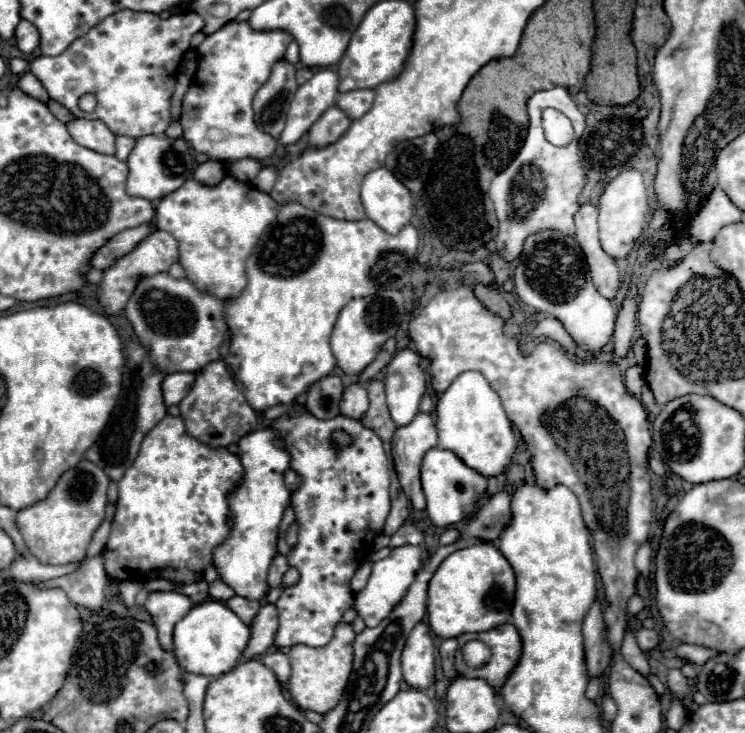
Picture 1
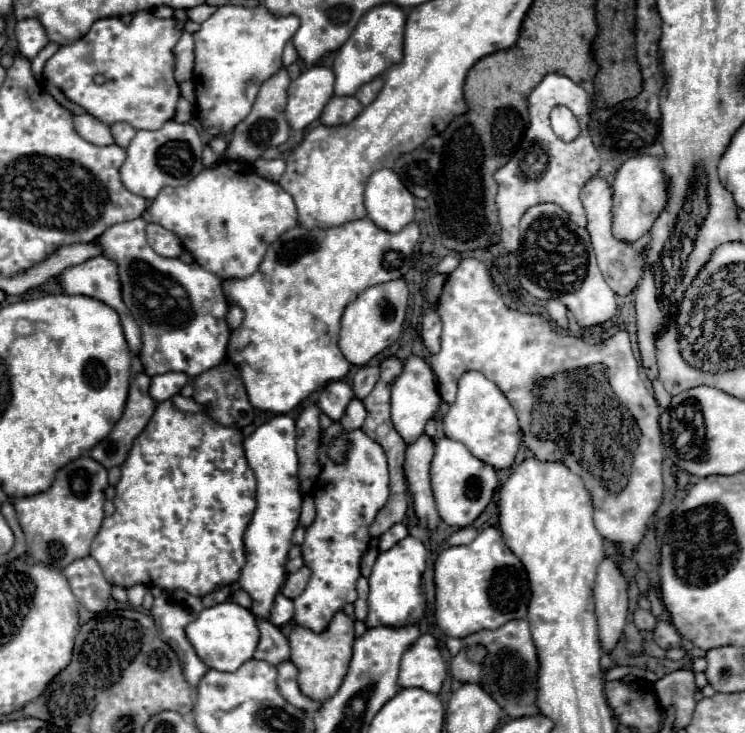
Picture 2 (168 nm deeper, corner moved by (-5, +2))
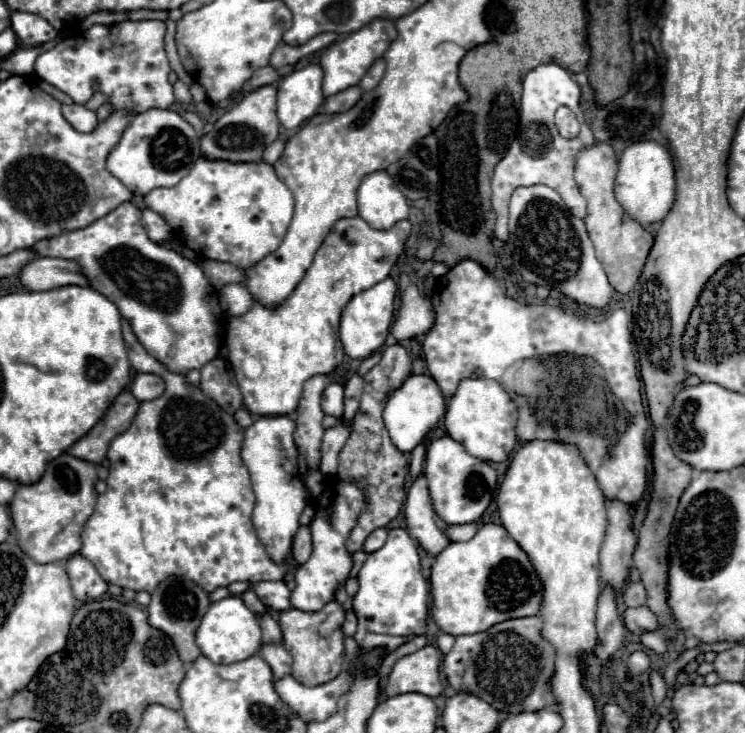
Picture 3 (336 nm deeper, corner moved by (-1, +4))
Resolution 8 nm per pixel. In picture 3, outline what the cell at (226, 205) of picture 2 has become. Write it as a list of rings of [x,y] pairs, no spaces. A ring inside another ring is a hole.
[[[199,158],[177,186],[155,188],[153,192],[149,192],[145,196],[145,206],[161,214],[165,222],[173,228],[173,234],[191,250],[195,250],[201,258],[229,262],[243,270],[257,264],[257,260],[279,248],[293,218],[293,194],[277,178],[273,166],[267,162],[233,164],[225,160]]]

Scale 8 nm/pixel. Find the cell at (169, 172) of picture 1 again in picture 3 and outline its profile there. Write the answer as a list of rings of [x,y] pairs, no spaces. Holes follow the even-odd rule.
[[[151,108],[131,118],[121,140],[107,156],[107,170],[119,178],[133,194],[145,196],[153,188],[175,186],[199,156],[199,138],[193,126],[173,110]]]

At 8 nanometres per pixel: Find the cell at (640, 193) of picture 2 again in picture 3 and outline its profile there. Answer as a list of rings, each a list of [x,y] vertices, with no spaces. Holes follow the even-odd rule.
[[[641,140],[627,146],[619,158],[615,196],[637,222],[651,224],[663,220],[675,202],[675,166],[669,148],[655,140]]]

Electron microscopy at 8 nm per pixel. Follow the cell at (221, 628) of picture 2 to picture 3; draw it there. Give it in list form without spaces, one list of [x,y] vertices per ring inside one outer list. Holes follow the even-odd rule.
[[[227,596],[219,602],[213,602],[209,612],[203,616],[201,626],[197,628],[197,646],[215,664],[233,664],[247,660],[249,656],[261,650],[261,628],[257,616],[243,604],[241,596]]]

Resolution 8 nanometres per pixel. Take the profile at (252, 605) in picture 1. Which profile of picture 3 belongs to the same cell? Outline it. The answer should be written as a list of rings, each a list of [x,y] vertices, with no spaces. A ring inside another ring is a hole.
[[[273,642],[273,644],[261,646],[261,656],[271,666],[275,680],[279,680],[291,672],[291,656],[283,644]]]

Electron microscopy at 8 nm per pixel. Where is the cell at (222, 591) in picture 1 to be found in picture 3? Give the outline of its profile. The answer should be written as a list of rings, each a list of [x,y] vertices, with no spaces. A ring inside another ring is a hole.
[[[247,590],[241,598],[245,600],[245,606],[247,606],[251,612],[255,612],[255,614],[265,614],[265,612],[267,612],[267,608],[261,604],[261,600],[257,600],[257,596],[255,596],[253,590]]]

